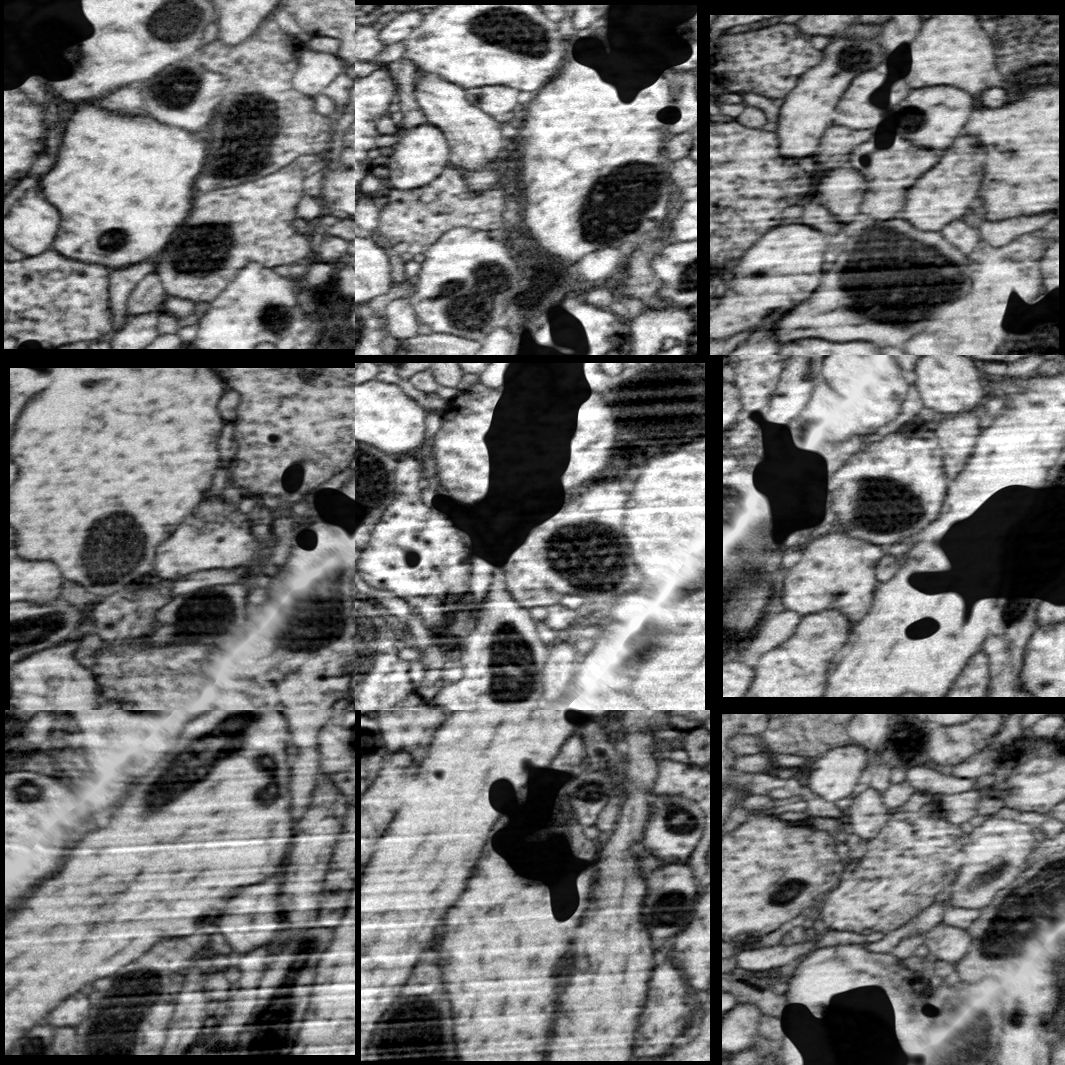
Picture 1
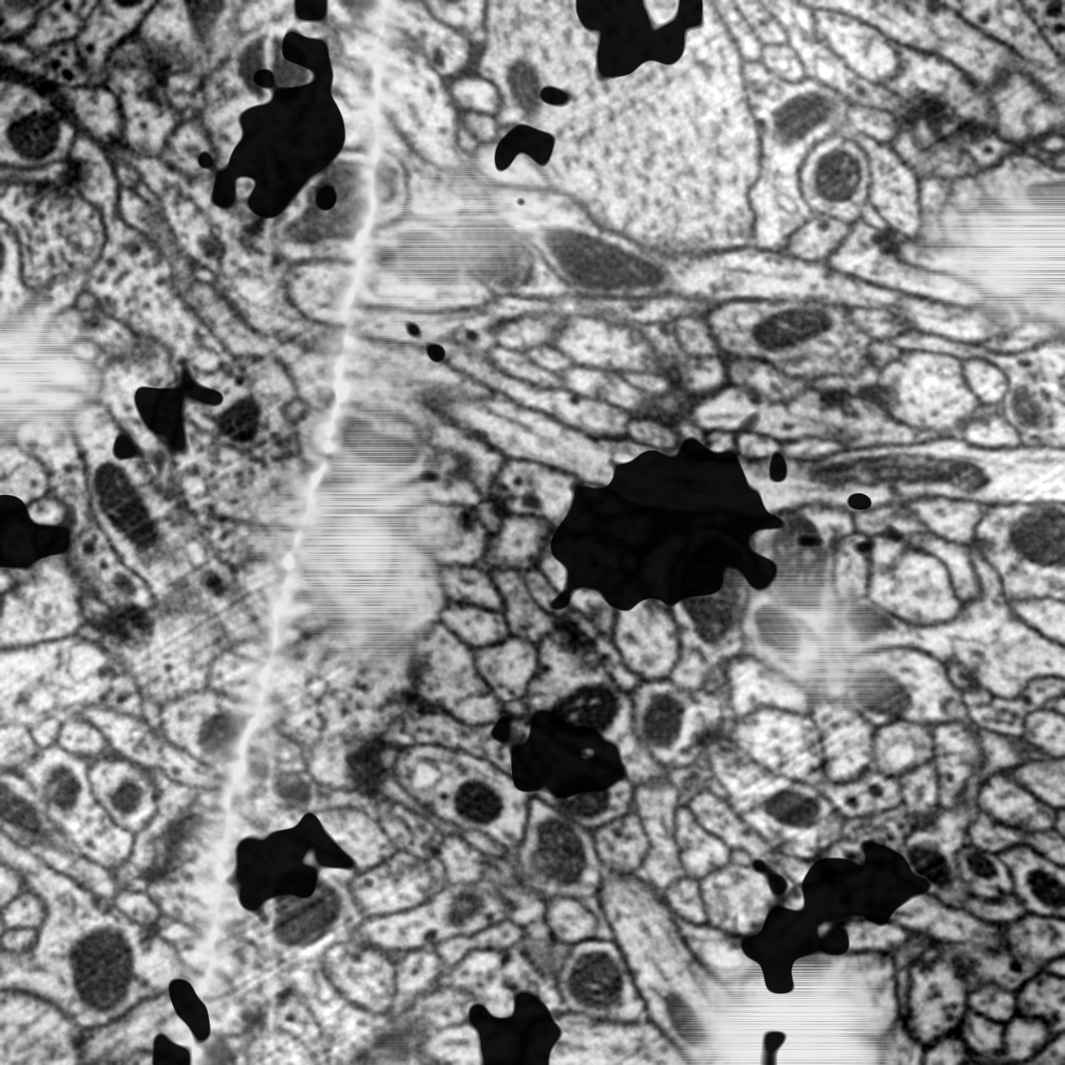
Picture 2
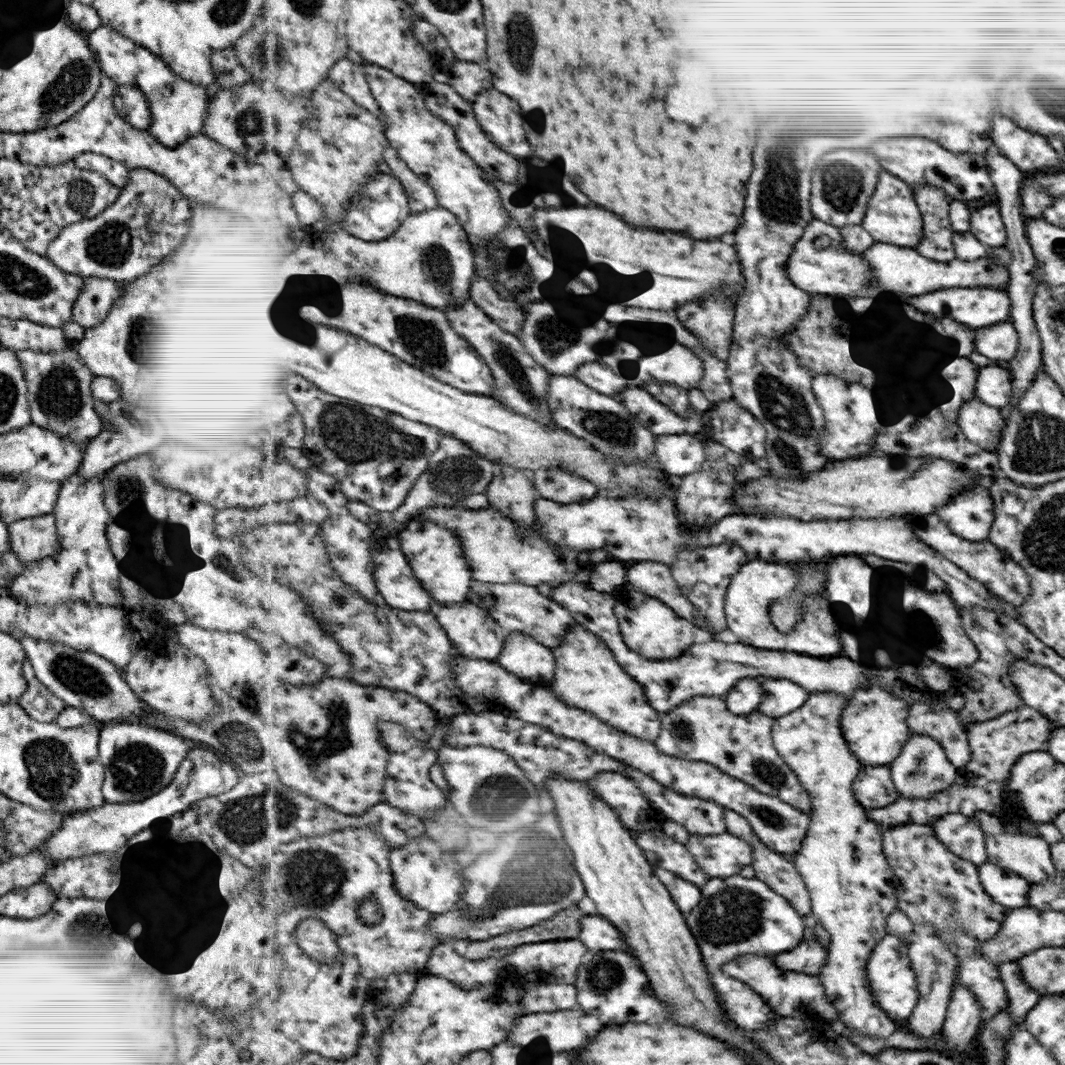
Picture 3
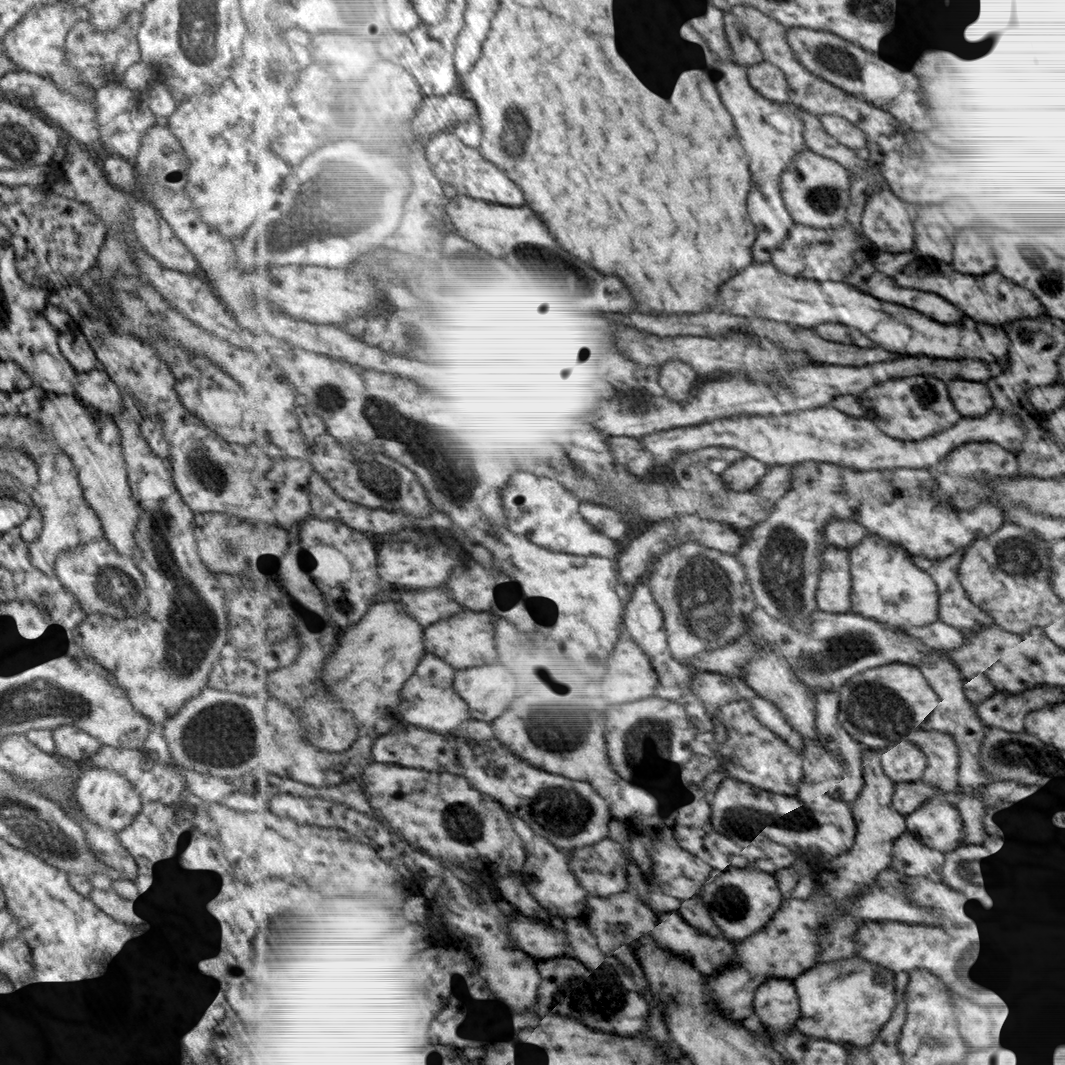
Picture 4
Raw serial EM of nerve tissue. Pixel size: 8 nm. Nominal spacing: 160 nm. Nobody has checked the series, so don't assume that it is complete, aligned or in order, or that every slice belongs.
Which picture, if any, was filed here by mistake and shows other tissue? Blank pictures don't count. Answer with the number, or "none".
1

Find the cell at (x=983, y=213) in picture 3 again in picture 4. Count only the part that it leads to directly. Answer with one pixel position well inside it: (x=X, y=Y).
(x=972, y=256)

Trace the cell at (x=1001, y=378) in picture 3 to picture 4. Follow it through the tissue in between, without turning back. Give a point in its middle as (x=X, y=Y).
(x=974, y=400)

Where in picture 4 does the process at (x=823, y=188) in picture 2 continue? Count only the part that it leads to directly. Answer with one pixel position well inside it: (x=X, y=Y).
(x=817, y=189)

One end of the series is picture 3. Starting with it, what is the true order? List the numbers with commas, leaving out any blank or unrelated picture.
3, 2, 4

